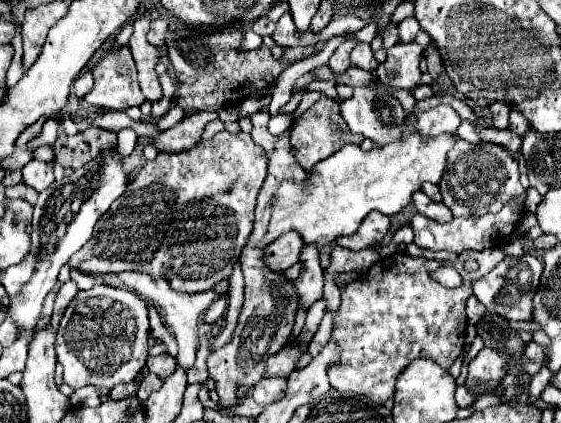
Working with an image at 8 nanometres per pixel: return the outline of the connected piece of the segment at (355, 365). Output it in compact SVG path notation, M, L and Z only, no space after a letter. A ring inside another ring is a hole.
M496 247L496 249L484 249L484 251L472 251L472 259L478 261L476 271L464 269L464 261L470 259L468 253L458 255L456 263L450 261L428 261L428 259L414 259L406 253L394 253L390 257L380 259L374 267L370 267L366 273L362 273L356 281L344 285L342 291L342 303L338 307L338 315L334 319L334 331L332 337L340 343L342 355L340 363L332 365L328 371L330 385L336 391L350 391L358 395L366 395L374 403L384 403L394 397L394 385L398 375L418 357L428 357L440 363L442 367L450 367L458 353L464 347L464 337L466 337L466 301L472 295L472 281L486 275L496 263L500 263L506 257L506 253ZM452 265L456 271L462 275L464 283L456 289L446 289L440 285L436 279L432 279L432 273L436 273L440 267Z

